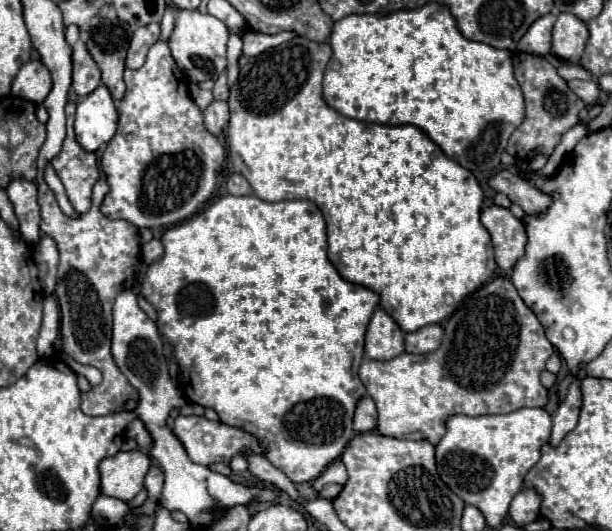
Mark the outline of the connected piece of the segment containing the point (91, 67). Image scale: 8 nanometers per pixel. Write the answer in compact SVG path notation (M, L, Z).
M69 25L65 33L65 41L73 49L71 61L73 61L73 91L79 97L87 97L91 91L95 91L101 85L101 71L97 69L97 63L93 57L89 57L89 51L85 49L85 43L79 39L77 25Z

